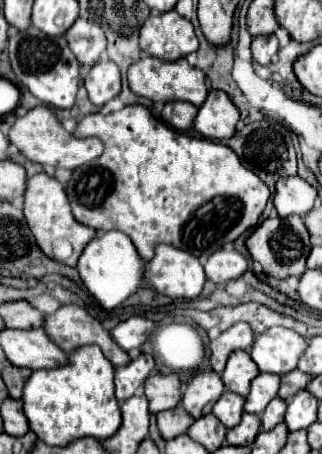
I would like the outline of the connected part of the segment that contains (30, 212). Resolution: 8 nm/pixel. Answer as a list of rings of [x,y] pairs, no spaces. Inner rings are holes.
[[[38,173],[34,177],[28,179],[26,183],[26,193],[24,193],[24,219],[28,223],[28,229],[32,231],[36,245],[42,249],[42,253],[54,261],[60,261],[64,265],[74,267],[82,249],[86,247],[86,243],[96,235],[94,229],[78,223],[72,213],[70,213],[70,205],[68,205],[68,197],[64,191],[64,185],[60,181],[56,181],[54,177],[48,177],[46,173]],[[58,243],[68,243],[70,247],[70,255],[66,257],[58,257],[56,255],[56,245]]]

